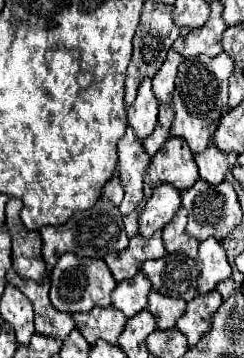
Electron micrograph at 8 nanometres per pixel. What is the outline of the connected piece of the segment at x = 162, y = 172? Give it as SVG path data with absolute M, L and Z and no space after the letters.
M170 136L166 144L150 158L150 166L144 172L144 198L148 200L154 186L162 182L184 190L190 188L198 178L198 166L190 146L184 142L184 138Z

